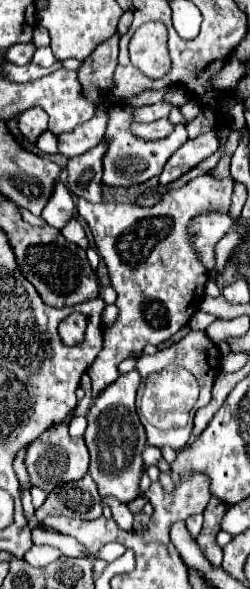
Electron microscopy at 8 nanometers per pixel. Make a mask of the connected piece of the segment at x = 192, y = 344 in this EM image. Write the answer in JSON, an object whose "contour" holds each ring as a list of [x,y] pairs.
{"contour":[[[189,331],[181,341],[173,343],[173,345],[167,347],[167,349],[159,349],[155,355],[145,355],[145,353],[143,353],[143,355],[137,359],[137,371],[139,371],[141,379],[145,379],[145,377],[147,377],[149,373],[153,373],[153,371],[163,371],[163,369],[169,367],[169,365],[181,365],[181,367],[185,367],[187,371],[191,371],[191,373],[195,375],[197,383],[199,383],[199,389],[201,389],[199,401],[197,401],[195,407],[193,407],[193,415],[195,415],[195,411],[197,411],[199,407],[205,407],[205,405],[211,401],[213,383],[215,383],[215,377],[217,377],[217,373],[219,373],[219,369],[221,369],[221,351],[219,351],[219,347],[215,345],[215,359],[211,359],[211,355],[209,355],[211,347],[213,347],[213,341],[207,337],[205,331]]]}

